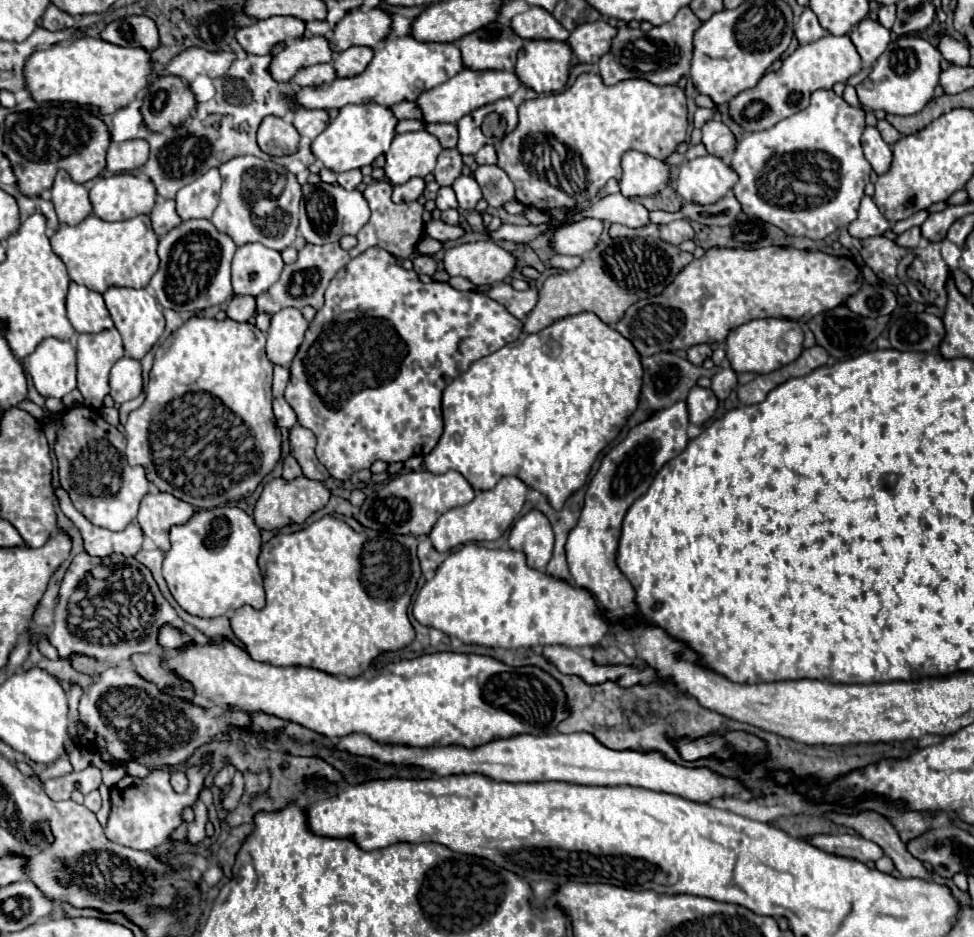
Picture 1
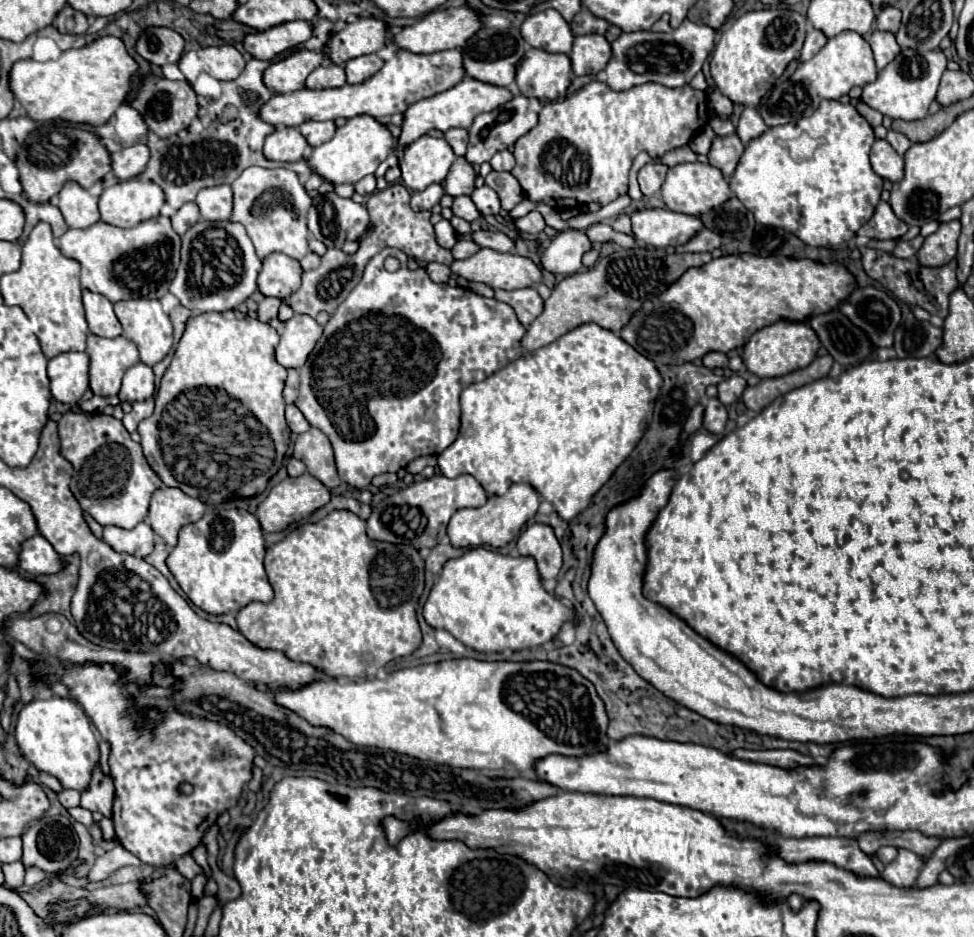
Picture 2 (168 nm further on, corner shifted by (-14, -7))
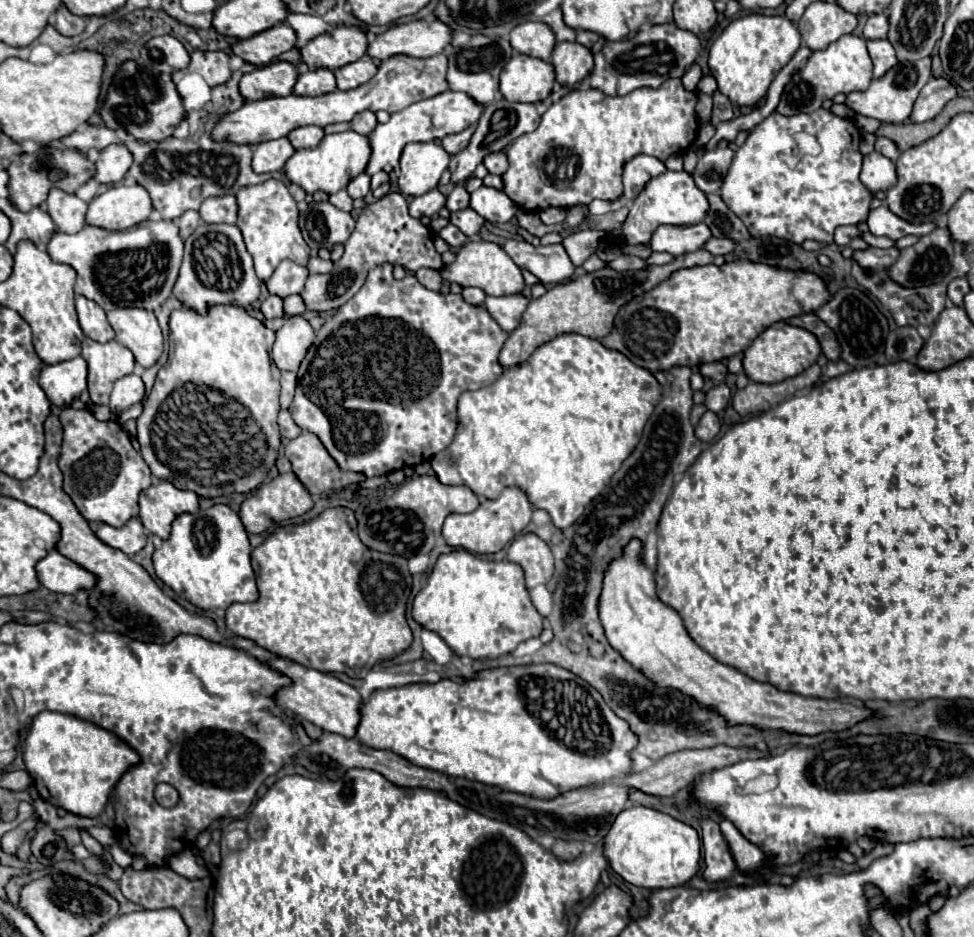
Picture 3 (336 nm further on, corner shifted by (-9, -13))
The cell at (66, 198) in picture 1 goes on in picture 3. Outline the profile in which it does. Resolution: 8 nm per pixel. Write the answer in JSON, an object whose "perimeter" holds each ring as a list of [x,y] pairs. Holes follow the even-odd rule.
{"perimeter":[[[53,189],[49,193],[47,211],[49,211],[57,231],[77,233],[87,225],[87,221],[85,221],[87,203],[81,201],[77,195],[65,193],[61,189]]]}

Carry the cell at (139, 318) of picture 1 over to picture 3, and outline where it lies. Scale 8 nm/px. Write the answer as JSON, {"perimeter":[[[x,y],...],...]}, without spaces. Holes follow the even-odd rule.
{"perimeter":[[[121,307],[107,313],[115,341],[125,345],[141,367],[151,367],[163,353],[163,333],[153,311]]]}

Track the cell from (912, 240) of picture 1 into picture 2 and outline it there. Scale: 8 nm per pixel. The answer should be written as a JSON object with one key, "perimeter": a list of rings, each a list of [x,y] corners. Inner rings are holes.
{"perimeter":[[[918,235],[912,241],[900,241],[900,243],[896,243],[896,247],[894,247],[892,253],[894,253],[894,257],[908,259],[908,257],[914,257],[916,255],[916,251],[920,249],[920,245],[922,245],[922,237]]]}

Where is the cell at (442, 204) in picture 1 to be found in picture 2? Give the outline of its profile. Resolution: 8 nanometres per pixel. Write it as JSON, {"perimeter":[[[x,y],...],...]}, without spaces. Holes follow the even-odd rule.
{"perimeter":[[[454,197],[454,205],[452,205],[452,213],[460,219],[466,219],[468,223],[472,223],[474,219],[480,217],[480,211],[476,209],[474,201],[470,197]]]}

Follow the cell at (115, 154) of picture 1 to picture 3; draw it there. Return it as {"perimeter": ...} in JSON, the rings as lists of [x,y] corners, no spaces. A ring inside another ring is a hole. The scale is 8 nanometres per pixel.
{"perimeter":[[[109,145],[101,151],[101,157],[95,163],[97,167],[95,179],[107,185],[119,183],[123,181],[131,165],[133,165],[133,153],[125,145]]]}

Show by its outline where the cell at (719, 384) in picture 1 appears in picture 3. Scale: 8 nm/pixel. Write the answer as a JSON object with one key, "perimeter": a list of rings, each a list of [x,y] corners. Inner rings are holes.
{"perimeter":[[[721,383],[721,385],[717,385],[717,387],[707,391],[705,407],[715,411],[715,413],[719,413],[719,411],[723,411],[727,407],[729,401],[731,401],[731,389],[725,383]]]}

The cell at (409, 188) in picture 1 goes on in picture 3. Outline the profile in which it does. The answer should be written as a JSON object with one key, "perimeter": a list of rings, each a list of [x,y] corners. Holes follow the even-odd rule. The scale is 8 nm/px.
{"perimeter":[[[431,189],[431,191],[427,191],[425,195],[421,195],[421,197],[415,197],[411,203],[409,203],[409,215],[411,217],[423,217],[423,215],[427,215],[427,217],[431,217],[431,215],[435,215],[435,213],[439,213],[439,209],[445,205],[445,197],[443,197],[443,193],[439,191],[439,189]]]}

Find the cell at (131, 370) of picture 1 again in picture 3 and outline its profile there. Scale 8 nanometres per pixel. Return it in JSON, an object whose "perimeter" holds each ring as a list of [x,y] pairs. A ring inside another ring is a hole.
{"perimeter":[[[125,375],[121,377],[115,387],[113,387],[113,393],[111,393],[111,411],[113,413],[121,413],[125,409],[129,409],[131,405],[135,403],[141,403],[145,397],[145,385],[143,385],[143,379],[139,375]]]}

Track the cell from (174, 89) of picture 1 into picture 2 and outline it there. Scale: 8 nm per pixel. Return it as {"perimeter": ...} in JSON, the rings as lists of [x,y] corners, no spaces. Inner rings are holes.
{"perimeter":[[[160,75],[142,77],[142,85],[136,97],[130,101],[130,105],[142,115],[148,129],[156,133],[158,137],[170,137],[178,133],[180,129],[186,129],[198,113],[196,93],[192,91],[190,83],[188,81],[168,81],[166,77],[160,77]]]}

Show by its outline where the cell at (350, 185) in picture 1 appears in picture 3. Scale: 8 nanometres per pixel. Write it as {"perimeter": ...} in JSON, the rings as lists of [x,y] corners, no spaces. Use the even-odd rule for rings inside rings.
{"perimeter":[[[367,173],[357,175],[357,177],[347,185],[347,193],[349,193],[349,197],[351,197],[351,199],[361,199],[361,197],[365,197],[365,195],[371,191],[369,181],[371,181],[371,177],[369,177]]]}

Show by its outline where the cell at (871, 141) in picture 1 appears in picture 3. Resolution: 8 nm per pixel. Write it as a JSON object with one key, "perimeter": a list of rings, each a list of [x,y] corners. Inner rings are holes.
{"perimeter":[[[877,151],[865,155],[863,169],[861,169],[861,181],[865,183],[865,187],[871,193],[887,191],[889,187],[895,187],[895,183],[897,183],[895,163]]]}

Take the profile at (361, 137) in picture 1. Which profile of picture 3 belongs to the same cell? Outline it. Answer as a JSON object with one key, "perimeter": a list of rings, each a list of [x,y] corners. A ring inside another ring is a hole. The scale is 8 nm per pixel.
{"perimeter":[[[353,129],[335,133],[335,135],[325,135],[319,147],[315,149],[301,149],[297,151],[285,165],[285,173],[291,179],[291,183],[297,183],[303,187],[307,193],[315,191],[325,191],[325,193],[337,193],[349,185],[351,179],[361,175],[367,169],[371,157],[371,143],[369,137],[355,133]]]}

